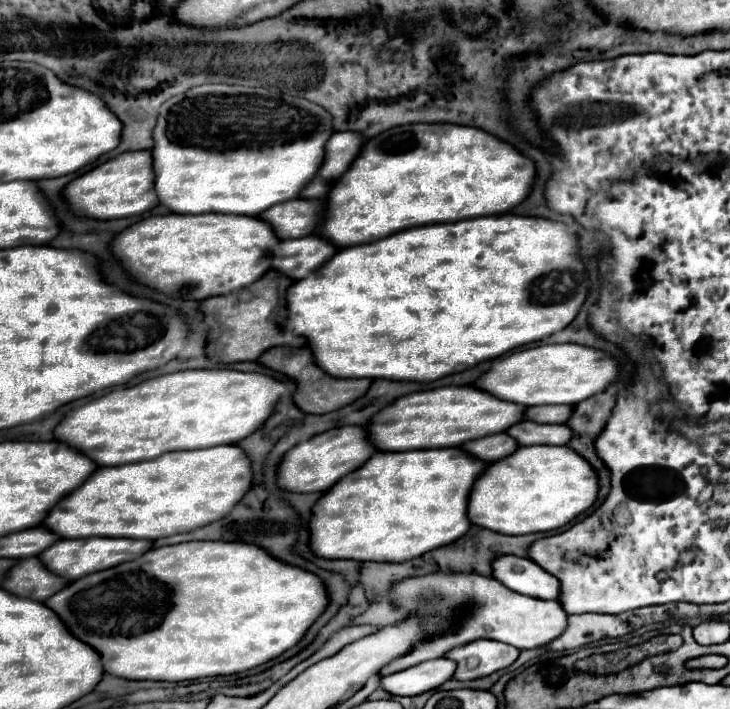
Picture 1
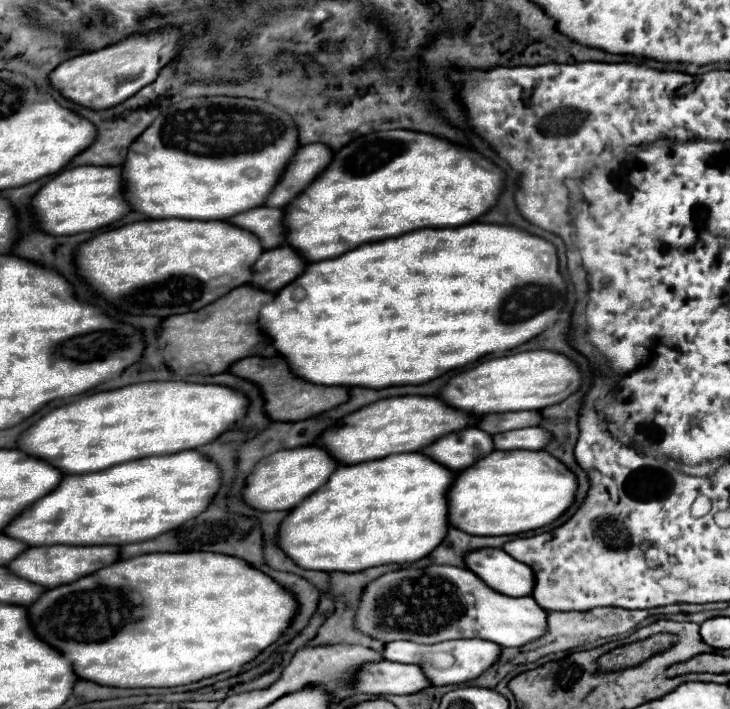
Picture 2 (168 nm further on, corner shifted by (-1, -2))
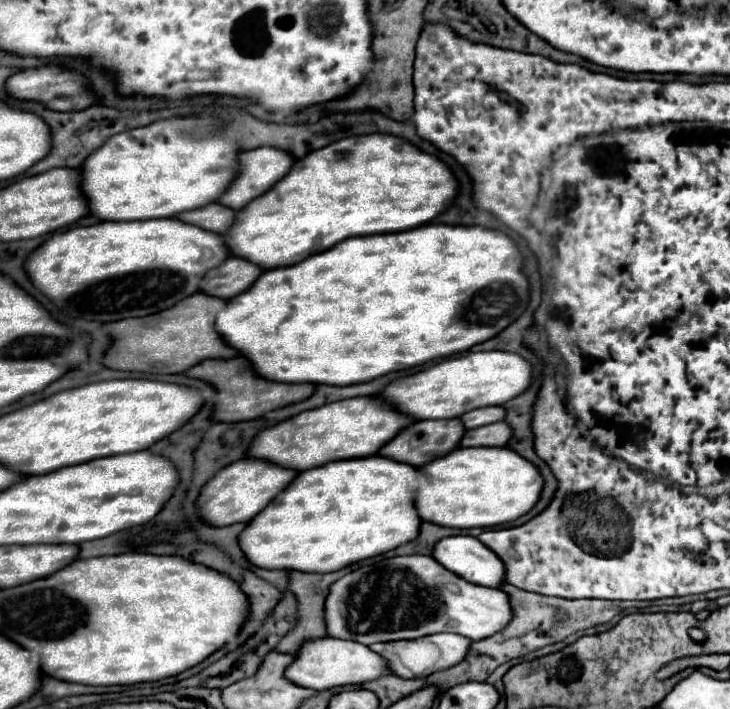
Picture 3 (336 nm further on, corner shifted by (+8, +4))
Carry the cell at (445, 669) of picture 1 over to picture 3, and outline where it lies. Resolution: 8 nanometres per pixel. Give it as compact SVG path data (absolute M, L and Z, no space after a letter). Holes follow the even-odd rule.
M323 638L315 642L307 642L303 650L297 654L297 660L285 670L285 676L305 688L313 690L329 690L335 686L351 686L351 684L365 684L375 678L391 674L389 662L383 660L381 654L371 652L367 646L351 640L339 640L339 638Z

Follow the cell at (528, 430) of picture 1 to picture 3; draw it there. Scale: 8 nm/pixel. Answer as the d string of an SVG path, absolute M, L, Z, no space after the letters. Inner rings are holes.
M495 422L467 430L461 440L461 446L507 446L509 440L511 440L511 426L507 426L507 422Z

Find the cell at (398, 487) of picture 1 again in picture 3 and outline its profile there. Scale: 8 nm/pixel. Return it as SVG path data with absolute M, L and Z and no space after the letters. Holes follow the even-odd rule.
M381 454L337 460L299 472L299 478L247 524L239 536L241 548L249 562L261 568L337 572L353 562L395 550L419 536L421 518L413 502L415 484L415 466Z

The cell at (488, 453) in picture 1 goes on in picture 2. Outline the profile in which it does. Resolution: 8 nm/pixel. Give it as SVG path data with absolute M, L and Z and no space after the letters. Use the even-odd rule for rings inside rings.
M468 428L468 432L456 432L456 436L444 436L444 440L436 440L436 444L430 444L422 454L452 472L458 472L488 456L492 450L494 444L490 434L480 428Z

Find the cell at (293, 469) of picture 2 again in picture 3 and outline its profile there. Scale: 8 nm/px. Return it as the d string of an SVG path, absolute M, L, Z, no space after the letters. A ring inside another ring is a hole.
M243 458L229 466L225 466L221 472L217 472L201 490L201 496L197 500L199 514L203 520L207 520L213 526L229 526L235 522L249 522L253 520L267 504L283 492L293 478L297 476L297 470L283 468L271 460L265 458Z

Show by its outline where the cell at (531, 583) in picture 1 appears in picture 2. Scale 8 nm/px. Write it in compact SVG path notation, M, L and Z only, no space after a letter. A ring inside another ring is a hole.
M480 548L478 552L468 552L468 556L464 556L464 566L474 572L476 576L480 576L480 580L484 580L486 584L492 586L492 590L506 594L506 596L528 596L532 592L534 586L534 576L532 570L514 560L510 554L506 554L500 548Z

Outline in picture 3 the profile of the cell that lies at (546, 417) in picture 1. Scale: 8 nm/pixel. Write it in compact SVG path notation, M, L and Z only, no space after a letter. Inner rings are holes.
M487 406L487 408L479 408L473 412L467 412L461 422L465 424L465 428L479 428L491 422L499 422L505 418L505 408L503 406Z

